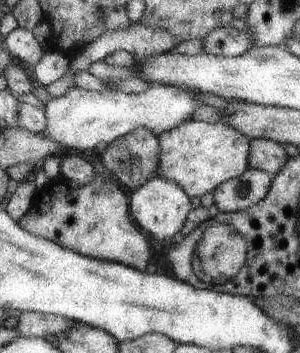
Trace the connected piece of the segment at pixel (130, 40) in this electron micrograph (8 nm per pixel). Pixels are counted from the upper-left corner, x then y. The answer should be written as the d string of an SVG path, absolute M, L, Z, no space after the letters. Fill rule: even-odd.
M133 22L131 28L127 28L127 30L119 30L119 32L115 32L114 30L104 30L103 34L99 36L97 40L93 40L93 42L90 42L85 48L82 48L73 56L71 66L69 66L69 70L65 72L65 76L63 76L61 80L46 87L47 92L49 92L52 99L65 96L71 88L77 87L77 76L79 76L79 72L87 72L89 66L91 66L93 62L103 61L105 56L117 50L127 50L127 52L133 56L134 60L138 62L139 60L144 60L152 55L154 56L163 52L170 52L174 46L177 46L177 44L179 44L177 38L173 38L167 30L154 30L153 28L141 26L138 22Z

